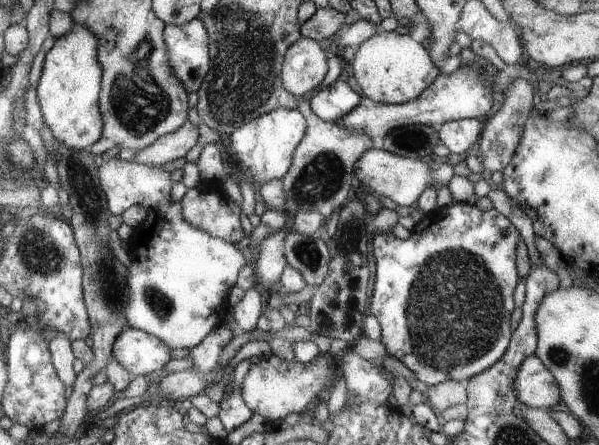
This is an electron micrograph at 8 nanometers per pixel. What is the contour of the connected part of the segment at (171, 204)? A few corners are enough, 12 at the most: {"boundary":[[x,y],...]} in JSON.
{"boundary":[[97,162],[141,205],[127,325],[191,349],[225,322],[245,255],[183,215],[163,167]]}

